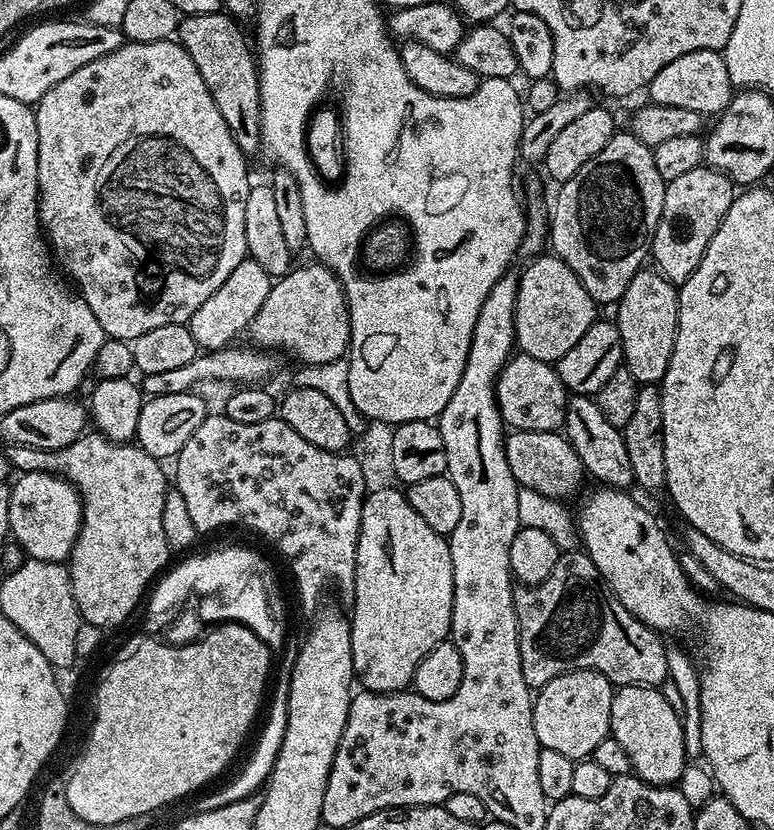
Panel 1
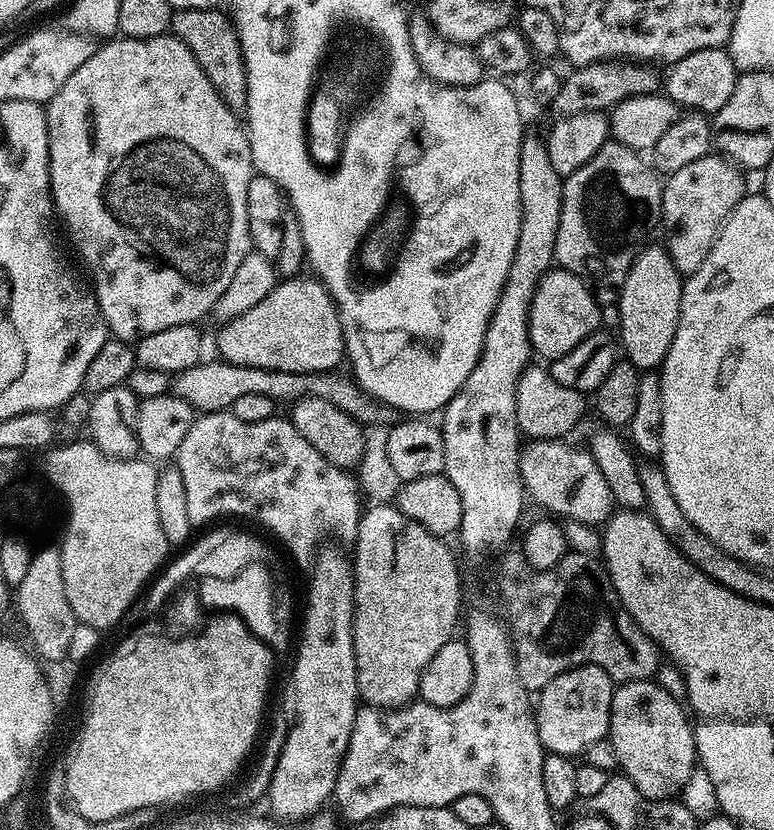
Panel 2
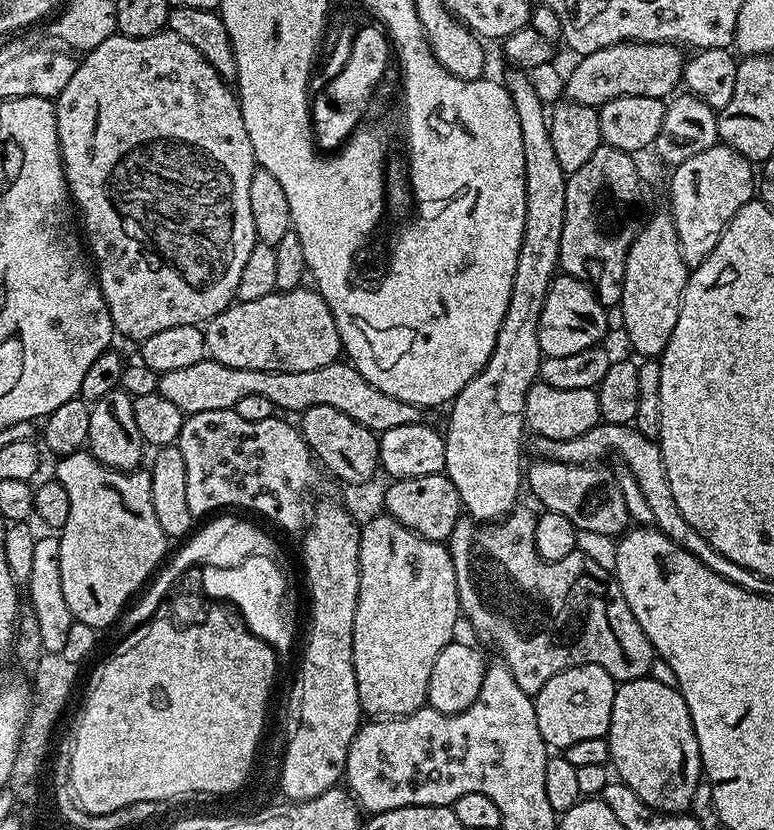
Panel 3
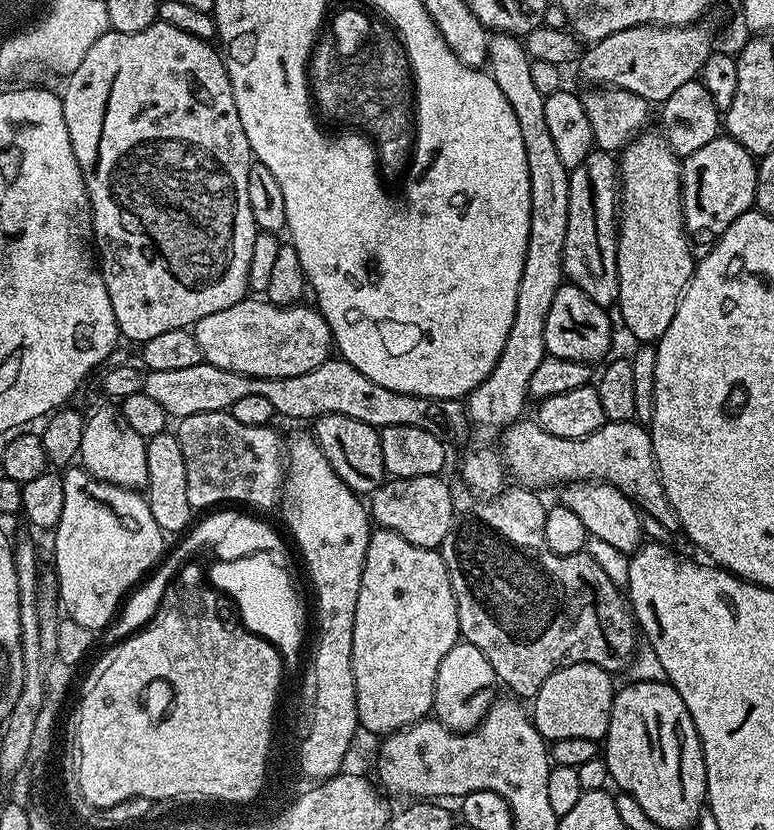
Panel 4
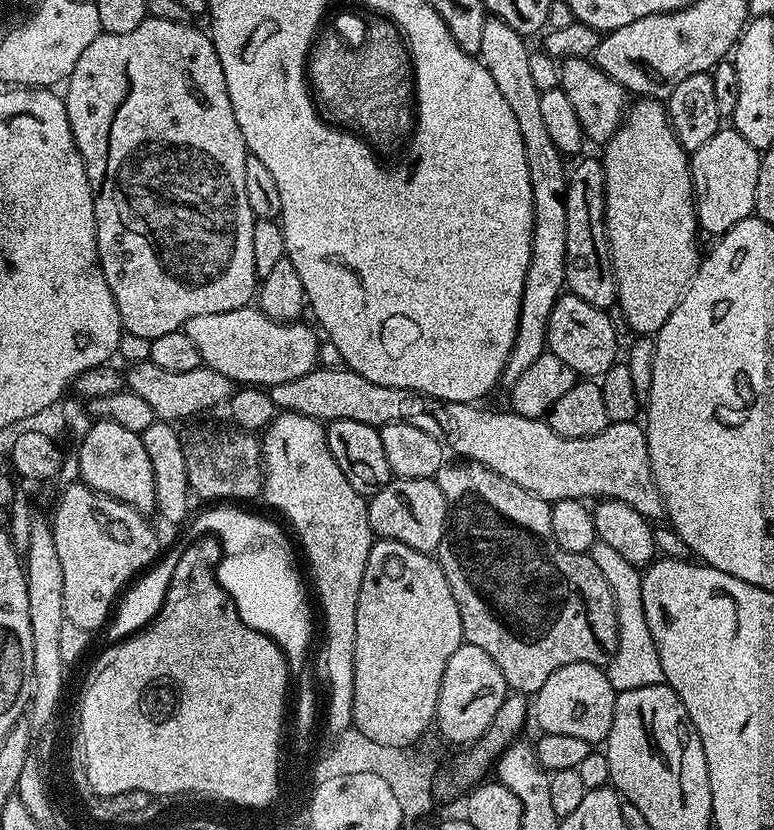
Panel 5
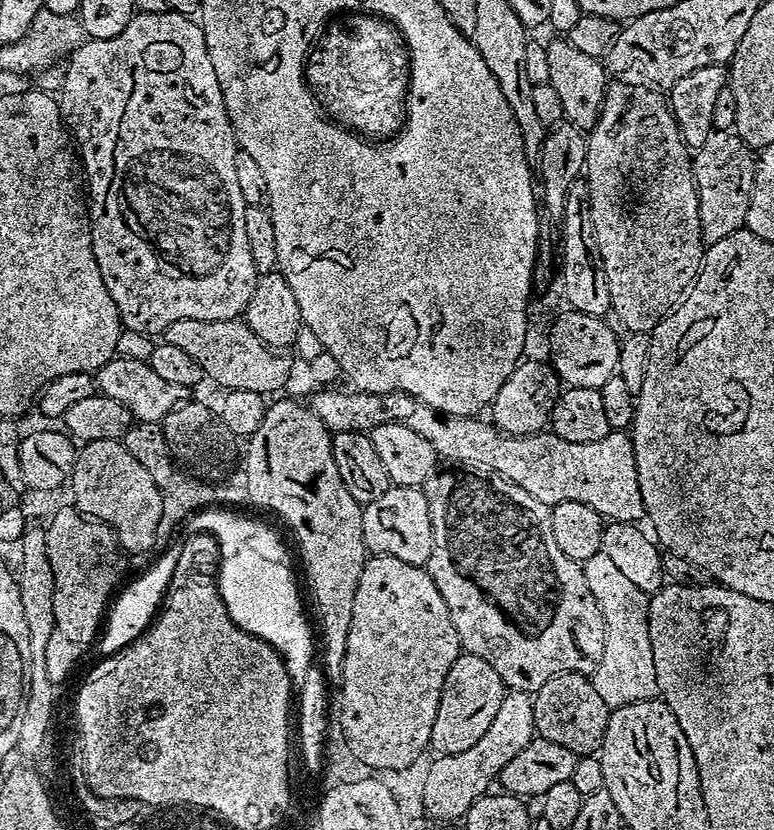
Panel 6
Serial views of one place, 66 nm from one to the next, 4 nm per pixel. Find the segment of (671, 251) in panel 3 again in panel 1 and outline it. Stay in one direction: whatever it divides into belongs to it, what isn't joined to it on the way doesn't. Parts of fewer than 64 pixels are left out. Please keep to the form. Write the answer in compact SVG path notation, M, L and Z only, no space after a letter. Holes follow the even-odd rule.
M655 270L636 272L634 278L630 278L630 286L626 286L626 294L622 294L614 311L614 323L622 338L623 367L634 374L641 386L659 385L670 366L670 354L674 350L680 313L677 285L670 283L661 272Z

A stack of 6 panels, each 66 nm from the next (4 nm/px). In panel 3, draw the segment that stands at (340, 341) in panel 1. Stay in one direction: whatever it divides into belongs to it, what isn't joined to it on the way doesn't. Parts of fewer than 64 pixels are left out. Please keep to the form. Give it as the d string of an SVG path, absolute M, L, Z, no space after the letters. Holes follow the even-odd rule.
M308 286L289 288L287 290L277 290L270 294L266 294L266 298L254 298L254 302L246 302L245 300L233 302L229 304L226 310L222 310L218 313L213 320L207 321L207 323L203 325L203 330L204 341L208 347L207 355L211 357L211 359L219 362L222 366L234 366L238 370L274 370L275 372L319 370L321 366L330 366L331 364L337 363L342 356L340 335L338 334L338 326L334 322L334 314L330 310L330 306L326 306L326 302L321 298L319 292Z

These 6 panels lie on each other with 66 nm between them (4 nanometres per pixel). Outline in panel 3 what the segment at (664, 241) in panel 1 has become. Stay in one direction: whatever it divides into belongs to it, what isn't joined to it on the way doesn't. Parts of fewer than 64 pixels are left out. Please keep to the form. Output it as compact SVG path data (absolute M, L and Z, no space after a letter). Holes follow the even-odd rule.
M717 142L710 150L694 154L687 162L671 169L672 181L668 184L668 204L678 234L678 246L689 269L696 268L718 246L718 238L726 226L754 198L758 188L757 173L752 173L753 161L747 160L734 149Z

